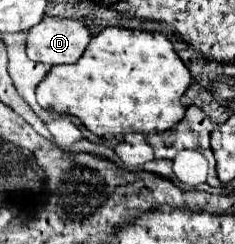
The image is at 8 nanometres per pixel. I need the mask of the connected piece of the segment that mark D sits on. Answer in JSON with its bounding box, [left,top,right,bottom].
[27,18,91,66]

